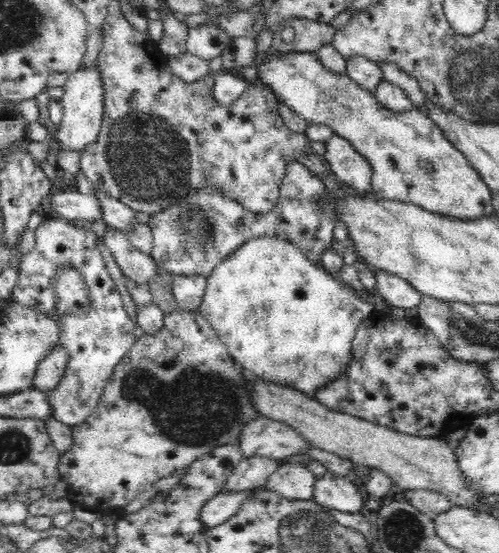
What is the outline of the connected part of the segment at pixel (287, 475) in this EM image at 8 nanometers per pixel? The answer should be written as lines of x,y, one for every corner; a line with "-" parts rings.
289,460
270,474
264,487
295,500
312,500
316,477
306,465

